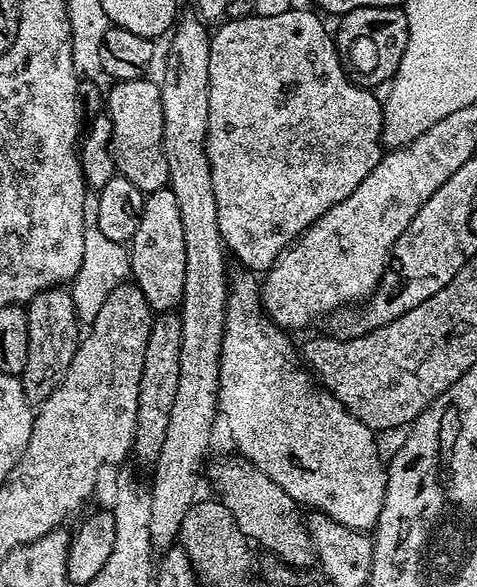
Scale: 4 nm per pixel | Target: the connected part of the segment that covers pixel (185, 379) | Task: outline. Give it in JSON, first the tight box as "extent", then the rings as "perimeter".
{"extent":[148,17,229,552],"perimeter":[[[182,17],[176,23],[175,33],[168,39],[165,75],[159,78],[165,121],[163,152],[167,156],[168,189],[173,191],[175,204],[179,204],[179,220],[183,220],[187,276],[179,307],[182,322],[179,386],[163,442],[151,466],[153,486],[148,487],[151,496],[151,544],[157,552],[168,550],[178,541],[183,516],[187,516],[187,508],[191,508],[199,498],[197,473],[200,470],[202,473],[203,464],[201,466],[200,461],[208,452],[209,441],[213,438],[213,421],[219,418],[219,364],[229,295],[229,278],[225,274],[227,251],[219,232],[219,208],[215,208],[215,184],[211,184],[211,164],[207,156],[211,34],[208,29],[205,31],[206,23],[200,17],[192,17]]]}

